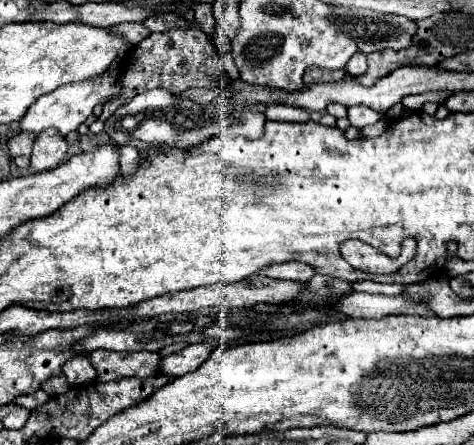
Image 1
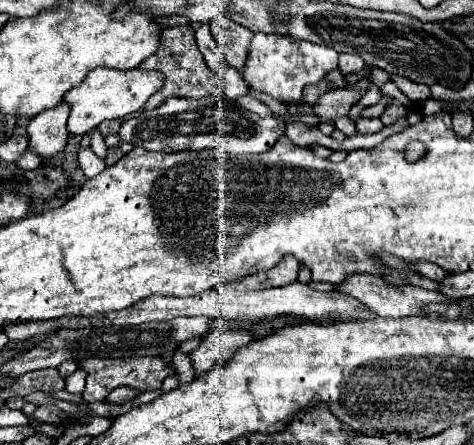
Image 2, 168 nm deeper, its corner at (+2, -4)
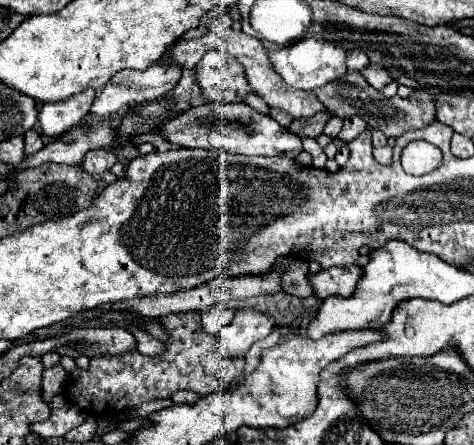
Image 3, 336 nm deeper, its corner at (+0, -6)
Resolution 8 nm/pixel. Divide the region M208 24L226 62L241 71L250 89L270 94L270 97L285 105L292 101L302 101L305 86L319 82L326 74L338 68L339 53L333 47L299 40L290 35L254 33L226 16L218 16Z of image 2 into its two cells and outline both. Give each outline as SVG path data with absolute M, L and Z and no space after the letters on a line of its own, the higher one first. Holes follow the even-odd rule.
M218 16L208 24L228 65L243 71L254 32L236 24L226 16Z
M254 33L241 75L250 89L270 94L270 97L288 105L292 101L302 101L305 86L319 82L326 74L336 70L338 57L339 53L330 46L299 40L290 35Z

